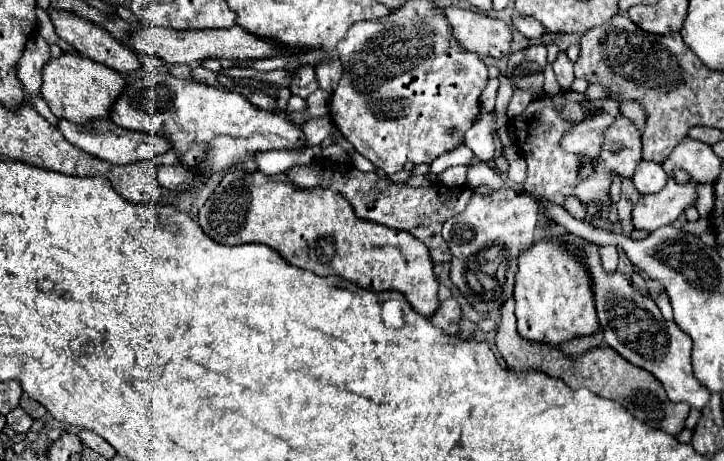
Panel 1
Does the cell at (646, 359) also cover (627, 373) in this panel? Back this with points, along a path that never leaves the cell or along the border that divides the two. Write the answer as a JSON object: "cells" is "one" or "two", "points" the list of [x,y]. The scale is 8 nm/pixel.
{"cells":"two","points":[[605,344],[616,350],[617,354],[621,355],[621,358],[654,375],[664,386],[668,399],[671,402],[687,403],[691,408]]}

